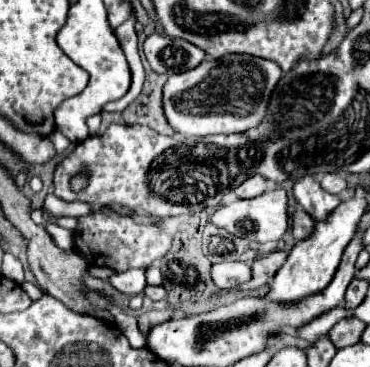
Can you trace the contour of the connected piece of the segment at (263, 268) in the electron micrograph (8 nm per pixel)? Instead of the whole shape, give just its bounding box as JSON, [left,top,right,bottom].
[238,250,288,290]

